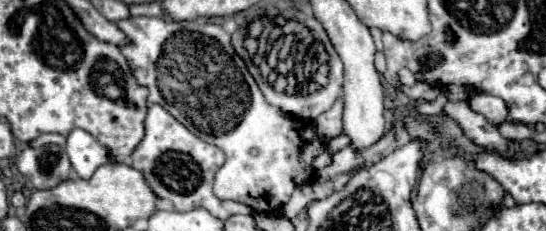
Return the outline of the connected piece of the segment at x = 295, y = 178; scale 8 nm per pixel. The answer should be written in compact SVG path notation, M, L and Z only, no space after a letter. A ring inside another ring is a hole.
M140 16L120 20L118 28L124 30L126 36L132 40L130 46L124 46L120 50L126 56L130 68L134 70L136 80L148 84L148 102L160 104L174 118L178 118L192 134L224 150L226 162L214 178L214 194L218 198L244 202L264 212L280 212L294 188L314 180L310 164L322 152L322 144L314 132L314 126L310 122L284 114L280 108L270 106L264 100L244 60L236 54L230 42L230 34L224 32L220 24L206 22L192 26L188 20L166 22L162 18Z

